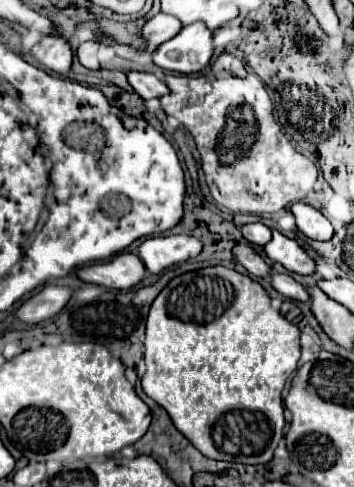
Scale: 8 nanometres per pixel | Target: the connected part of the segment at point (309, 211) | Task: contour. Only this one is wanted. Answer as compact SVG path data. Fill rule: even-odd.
M295 203L291 207L295 219L297 219L297 229L309 237L309 239L317 239L317 241L329 241L333 237L333 225L329 223L329 219L313 209L307 203Z

